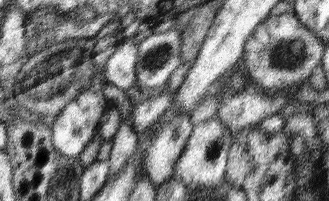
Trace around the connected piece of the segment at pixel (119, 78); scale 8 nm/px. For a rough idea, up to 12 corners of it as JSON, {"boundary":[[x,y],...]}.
{"boundary":[[120,44],[107,59],[104,82],[135,86],[137,44]]}

